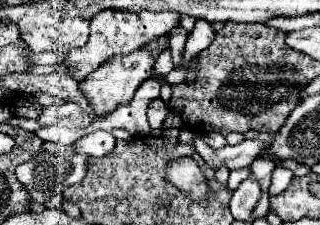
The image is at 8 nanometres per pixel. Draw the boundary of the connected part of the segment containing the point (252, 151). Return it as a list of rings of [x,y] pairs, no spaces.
[[[195,137],[193,145],[195,145],[195,151],[203,157],[203,161],[211,169],[219,169],[221,165],[227,165],[229,169],[239,169],[239,167],[249,167],[257,157],[261,157],[269,143],[259,139],[253,139],[253,141],[247,139],[235,147],[225,145],[223,149],[211,149],[201,137]]]

